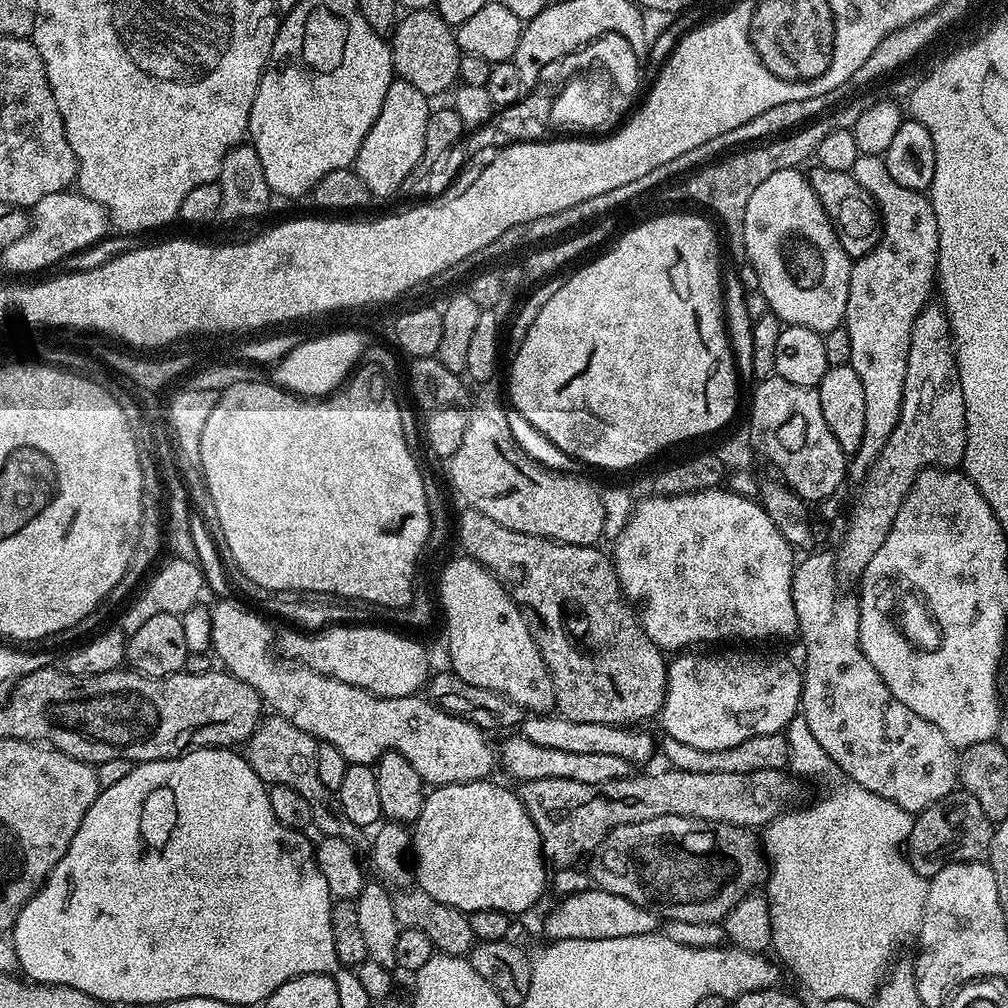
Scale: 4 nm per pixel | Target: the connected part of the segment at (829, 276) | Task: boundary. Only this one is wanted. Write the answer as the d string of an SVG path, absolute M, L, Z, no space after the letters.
M799 167L782 169L776 174L771 174L770 178L766 179L762 186L758 186L758 190L755 190L754 194L751 195L749 204L746 206L743 255L746 257L747 263L752 264L754 270L758 270L760 292L765 296L770 311L785 325L797 324L821 334L843 325L844 315L846 314L846 298L850 290L850 274L854 261L852 257L846 254L846 250L842 250L840 239L836 237L836 229L832 227L832 221L829 220L818 194L814 194L807 175Z

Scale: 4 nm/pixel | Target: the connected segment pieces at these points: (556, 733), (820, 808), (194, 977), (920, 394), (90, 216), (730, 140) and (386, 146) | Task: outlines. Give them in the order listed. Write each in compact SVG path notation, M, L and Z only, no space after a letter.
M528 714L522 721L522 734L537 746L550 746L550 750L570 750L570 754L610 754L613 758L626 758L633 766L644 764L652 755L657 755L658 740L648 732L640 732L636 726L621 726L618 724L603 724L602 722L570 722L570 718L559 714Z
M797 714L789 722L786 735L788 738L788 768L797 777L809 776L812 780L836 780L839 778L840 781L837 784L830 785L828 793L817 804L812 804L809 808L793 807L791 810L785 810L779 816L774 817L763 829L762 851L766 857L766 889L768 888L766 899L769 906L770 926L772 927L772 945L770 948L772 952L776 951L780 955L781 961L779 960L779 963L785 969L788 967L800 979L801 986L810 995L817 996L817 1001L823 1002L825 1000L833 1000L834 998L850 998L851 1000L868 1002L875 997L877 988L880 987L886 973L889 971L890 963L888 964L888 959L891 958L892 951L896 948L896 943L899 940L908 940L911 936L913 939L919 933L922 914L926 906L928 880L912 869L907 855L902 851L902 845L907 841L912 829L914 816L913 813L902 810L894 802L890 802L886 798L882 798L878 794L858 786L853 780L841 778L842 773L839 766L828 757L826 750L822 750L822 746L818 746L818 738L814 738L814 733L811 732L810 726L806 726L806 718L803 714Z
M193 748L177 756L174 760L146 760L137 763L130 770L130 774L126 774L126 778L122 778L122 782L117 782L114 786L101 791L95 802L90 806L90 810L86 810L86 818L82 818L82 826L78 826L78 834L74 834L74 842L70 842L66 854L62 854L62 858L58 862L58 866L72 868L72 874L58 874L58 876L55 876L51 872L45 884L34 894L34 898L30 898L30 902L26 902L22 914L18 914L16 925L13 926L10 933L10 941L17 952L18 962L20 963L19 971L29 981L37 984L70 986L74 990L82 990L82 994L90 994L92 999L99 1000L105 1005L152 1004L152 1006L159 1006L162 1002L181 1000L182 998L214 998L218 1002L230 1002L233 1006L240 1006L240 1004L260 1006L270 998L270 994L274 994L274 990L278 990L278 986L282 986L288 980L306 974L325 975L328 967L334 964L331 924L334 897L330 894L330 886L326 886L326 878L322 878L322 870L318 870L316 865L313 841L311 839L308 841L304 837L307 835L303 831L282 826L282 822L278 822L278 818L274 818L274 809L270 807L270 798L268 797L269 785L265 784L262 778L258 778L258 774L254 774L254 770L249 766L247 759L241 753L239 756L236 752L239 751L232 748Z
M936 302L920 311L914 322L900 421L859 485L860 497L836 552L834 572L841 581L859 581L878 546L886 542L886 534L890 534L894 518L898 518L898 510L920 472L933 466L949 470L961 467L966 450L966 406L951 334L948 316Z
M65 190L58 194L46 194L42 202L32 205L30 223L26 234L18 242L10 242L2 250L4 264L12 272L40 272L91 244L96 244L110 229L108 213L79 190Z
M822 94L818 98L801 98L798 102L782 102L771 110L766 110L766 114L758 114L758 118L750 118L750 122L742 122L742 126L734 126L734 130L726 130L726 134L718 134L718 138L710 138L710 142L702 142L702 146L694 146L694 150L686 150L686 154L681 154L679 158L674 158L671 162L666 162L663 166L657 166L654 170L650 170L650 174L642 174L642 178L634 178L634 182L626 182L626 186L618 186L618 190L606 190L606 194L586 198L586 202L578 202L578 206L570 206L558 214L543 216L528 224L519 224L516 228L506 230L494 242L490 242L490 246L486 250L487 255L500 256L503 252L518 247L520 243L528 244L531 240L544 240L547 236L554 235L555 232L564 232L567 228L572 228L575 224L590 219L591 216L612 212L615 208L622 207L627 200L636 200L639 196L646 195L651 188L656 188L659 184L664 183L667 185L703 165L712 163L725 154L731 154L745 146L758 145L802 128L816 120L817 117L823 117L833 107L832 102L834 102L833 94Z
M399 78L393 79L392 85L386 90L382 110L378 114L378 118L374 118L374 126L370 126L366 138L362 138L362 146L358 150L354 165L358 178L362 178L362 182L366 182L366 190L370 190L373 197L392 196L396 191L399 193L404 187L410 170L414 170L414 166L418 166L418 158L422 158L422 150L426 146L426 122L429 111L429 97L418 90L417 86L412 86L410 82Z

